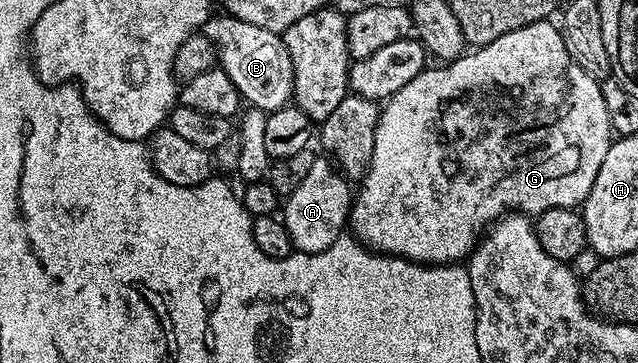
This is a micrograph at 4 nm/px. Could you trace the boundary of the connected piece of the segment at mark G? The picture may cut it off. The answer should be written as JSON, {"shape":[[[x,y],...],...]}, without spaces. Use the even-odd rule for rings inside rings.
{"shape":[[[554,21],[534,22],[528,26],[517,28],[513,32],[505,32],[505,36],[497,36],[497,40],[493,40],[489,44],[472,49],[470,52],[464,52],[459,58],[453,59],[446,64],[436,65],[436,70],[425,68],[417,76],[413,76],[413,80],[409,80],[409,84],[405,84],[405,88],[401,88],[401,92],[397,92],[391,98],[386,99],[382,103],[379,112],[379,123],[377,124],[377,140],[373,144],[373,160],[369,164],[367,174],[358,183],[357,193],[354,195],[351,204],[351,216],[349,219],[349,230],[354,237],[358,238],[362,245],[369,250],[374,250],[376,254],[391,254],[394,258],[405,258],[409,262],[422,262],[433,266],[445,266],[448,264],[459,264],[470,255],[475,249],[477,243],[484,237],[485,231],[492,224],[499,221],[508,212],[518,212],[528,216],[537,216],[541,212],[545,212],[549,208],[575,208],[582,204],[589,196],[589,192],[593,188],[593,180],[597,180],[597,172],[601,168],[601,160],[605,160],[605,152],[609,152],[613,141],[613,131],[609,124],[609,112],[605,109],[605,96],[600,79],[589,76],[589,72],[585,72],[585,68],[581,68],[581,64],[577,64],[573,60],[573,56],[569,56],[569,52],[563,43],[563,35],[558,25],[554,26]]]}

